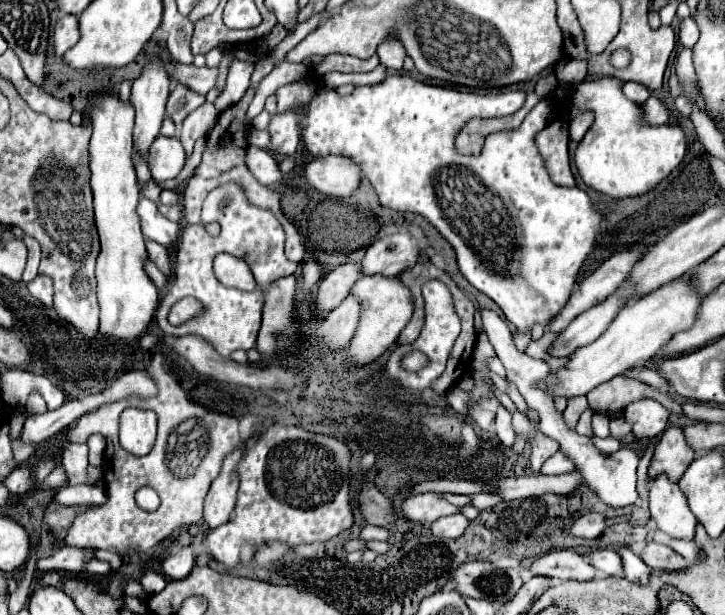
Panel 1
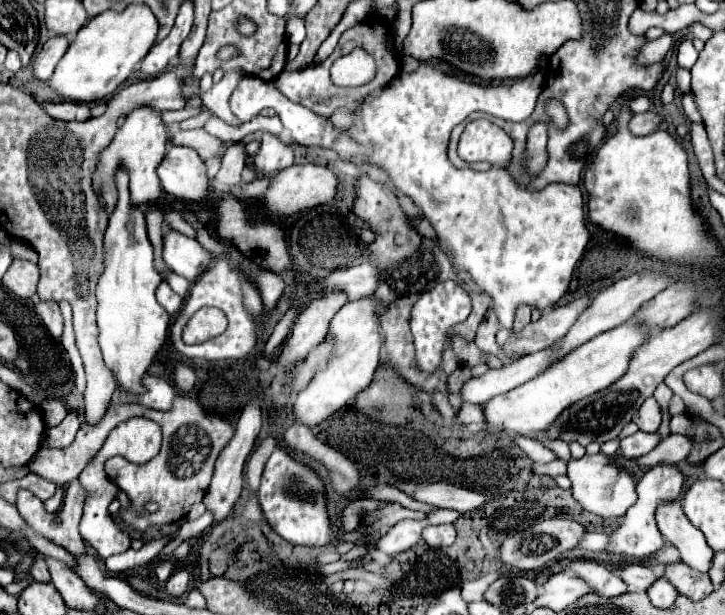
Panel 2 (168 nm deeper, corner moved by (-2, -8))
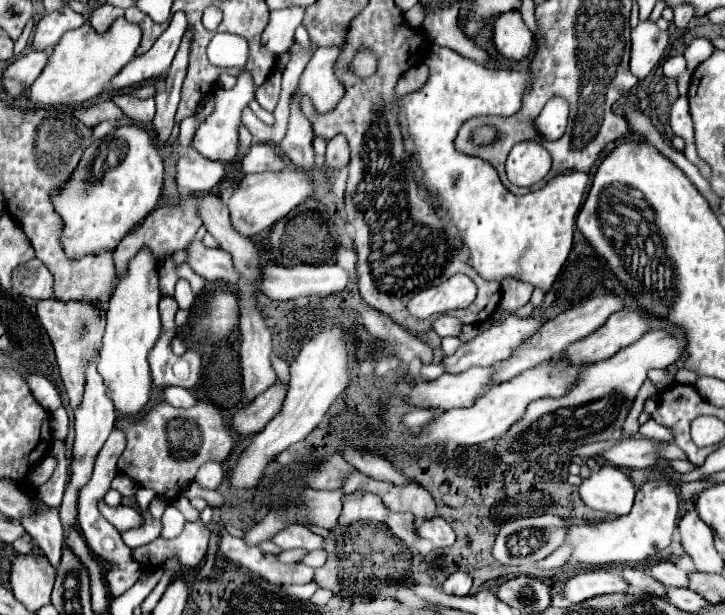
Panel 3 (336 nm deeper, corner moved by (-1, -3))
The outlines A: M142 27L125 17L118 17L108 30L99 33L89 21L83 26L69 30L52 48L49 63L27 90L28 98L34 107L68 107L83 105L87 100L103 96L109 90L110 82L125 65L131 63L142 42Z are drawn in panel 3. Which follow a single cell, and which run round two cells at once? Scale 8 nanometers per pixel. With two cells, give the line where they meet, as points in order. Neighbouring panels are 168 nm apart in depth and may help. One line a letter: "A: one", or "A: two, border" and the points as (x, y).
A: one

